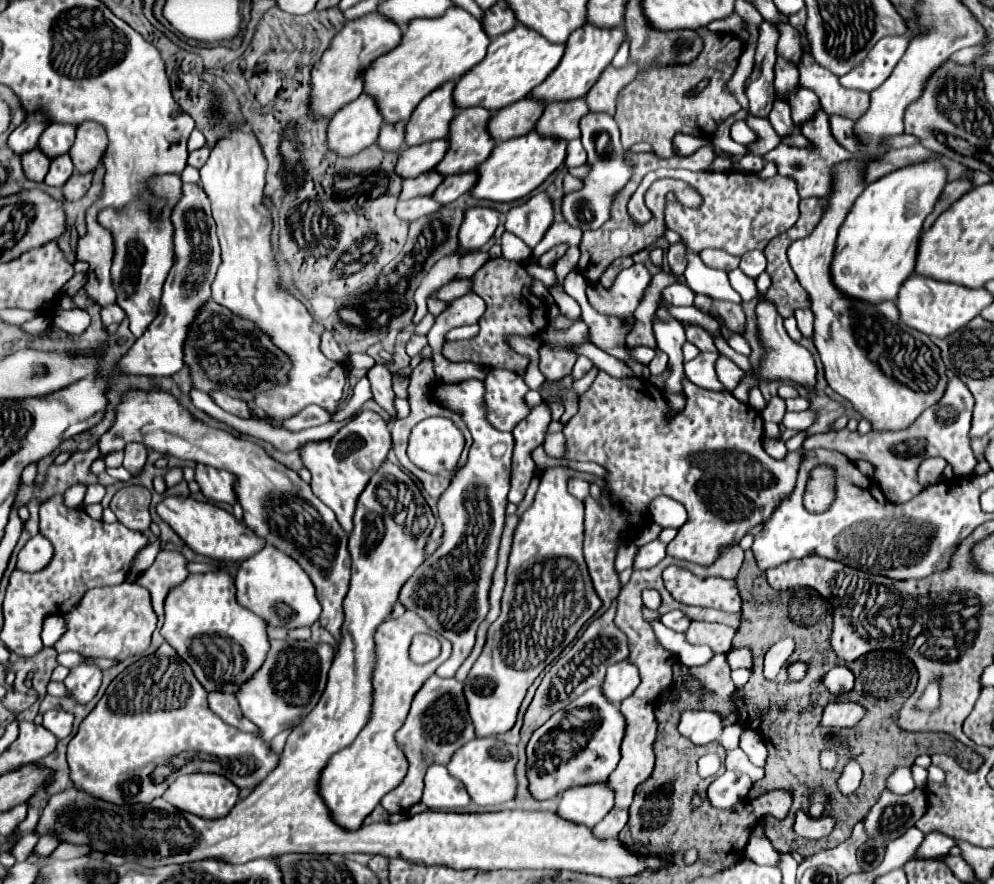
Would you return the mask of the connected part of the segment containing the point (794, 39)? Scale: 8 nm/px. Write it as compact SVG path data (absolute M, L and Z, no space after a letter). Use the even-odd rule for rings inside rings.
M780 23L780 45L778 45L778 55L784 55L786 59L798 63L800 61L800 33L790 27L788 23Z

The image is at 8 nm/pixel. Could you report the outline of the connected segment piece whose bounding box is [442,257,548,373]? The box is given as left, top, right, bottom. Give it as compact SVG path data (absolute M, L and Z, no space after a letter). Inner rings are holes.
M494 257L484 263L482 269L476 271L472 277L472 293L480 295L486 301L486 313L480 317L480 333L476 339L470 341L456 341L446 343L442 347L442 355L448 361L472 361L486 367L500 367L500 369L512 369L514 373L524 373L528 367L528 357L516 353L508 345L508 337L522 335L532 337L536 333L542 333L548 325L546 309L548 305L532 293L534 277L526 271L524 263L508 261L504 257Z

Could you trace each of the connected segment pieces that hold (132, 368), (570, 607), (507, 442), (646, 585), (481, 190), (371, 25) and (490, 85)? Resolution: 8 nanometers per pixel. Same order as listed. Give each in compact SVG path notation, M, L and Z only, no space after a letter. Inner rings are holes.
M186 183L182 187L182 199L174 205L170 221L174 225L174 267L170 269L170 275L164 283L156 321L152 321L148 333L136 339L132 349L118 361L124 373L172 377L182 369L186 335L200 309L210 301L210 285L216 277L218 265L222 263L210 201L200 185Z
M562 467L542 473L536 499L520 517L514 533L502 613L490 627L484 651L464 683L476 737L500 735L514 727L528 687L574 641L582 625L602 605L582 555L584 503L566 489L566 481L572 477L593 480L601 490L606 489L603 479L589 473Z
M468 379L464 383L454 385L436 385L434 399L448 409L462 411L462 419L466 421L472 433L472 447L468 455L468 463L458 469L450 487L438 501L438 517L444 525L442 545L430 555L420 569L410 577L400 593L400 603L420 613L428 625L446 637L452 643L452 655L446 663L442 663L436 671L440 677L454 677L458 667L470 655L476 643L478 625L486 619L490 605L488 593L492 585L492 573L496 569L498 559L498 543L504 527L504 511L506 511L506 495L508 495L508 477L512 463L514 437L512 433L504 433L494 429L486 419L486 401L484 401L484 383L476 379ZM502 443L506 449L500 457L492 453L492 447Z
M664 557L656 567L652 569L646 569L646 571L634 571L628 585L620 591L618 595L618 609L616 609L616 617L614 617L614 623L618 629L622 629L626 635L628 635L628 641L630 641L630 661L634 661L634 665L640 669L640 677L642 677L642 683L640 687L636 689L634 695L630 695L628 699L622 701L620 705L620 711L624 713L626 721L628 721L628 729L626 729L626 735L624 735L624 741L622 741L622 759L616 767L616 771L612 771L610 775L610 785L616 793L616 807L630 807L632 803L632 797L634 797L634 789L644 783L652 769L654 769L654 739L656 739L656 729L658 729L658 721L654 717L654 711L660 703L660 695L666 693L674 681L672 681L672 665L678 663L678 657L672 655L672 651L664 649L662 643L656 639L654 635L654 629L646 622L640 613L643 607L641 594L644 589L662 589L662 571L668 567L668 565L682 565L682 567L688 567L690 571L704 571L702 565L696 565L696 563L686 563L686 561L678 561L674 557Z
M530 131L528 135L498 143L496 149L492 151L492 157L488 157L488 161L484 161L484 165L478 167L480 179L478 179L476 187L472 189L472 197L496 201L496 203L510 203L510 201L526 197L550 173L554 173L564 163L566 145L568 145L566 141L540 137L534 131Z
M368 13L360 19L348 21L312 69L310 113L314 117L332 117L338 109L360 97L360 93L364 91L364 69L378 57L392 51L400 43L400 39L400 27L382 13Z
M516 25L512 31L498 35L488 47L488 55L480 65L468 71L454 89L454 101L460 109L466 107L484 107L488 111L498 111L514 101L524 99L534 87L538 87L560 63L564 55L564 45L550 43L546 37L528 29L524 25Z

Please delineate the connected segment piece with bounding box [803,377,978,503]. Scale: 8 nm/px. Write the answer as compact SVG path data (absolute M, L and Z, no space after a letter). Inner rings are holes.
M954 377L948 381L948 387L944 391L944 397L930 409L926 409L910 427L900 431L870 431L868 435L858 435L848 429L836 431L836 433L820 433L810 435L803 442L806 450L817 448L834 449L844 453L852 461L868 461L874 465L874 479L878 479L882 491L892 503L904 503L910 501L914 495L918 495L918 479L916 469L926 457L952 453L950 461L954 463L956 475L972 475L974 467L978 465L978 459L970 447L970 421L972 421L972 395L968 393L966 385Z

